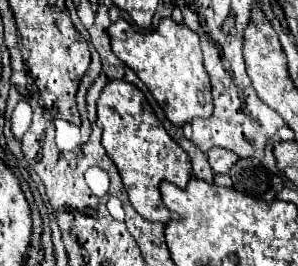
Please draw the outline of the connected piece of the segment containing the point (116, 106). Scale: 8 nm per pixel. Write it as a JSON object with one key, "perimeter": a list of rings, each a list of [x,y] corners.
{"perimeter":[[[110,81],[98,99],[98,123],[102,125],[102,147],[120,171],[132,207],[148,221],[168,223],[170,211],[160,197],[160,181],[186,187],[192,179],[192,163],[188,153],[170,139],[160,119],[154,115],[144,93],[126,81]]]}

